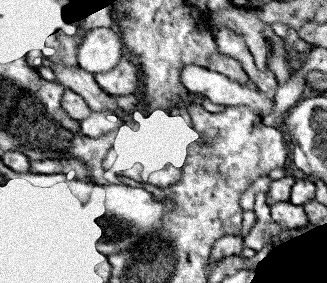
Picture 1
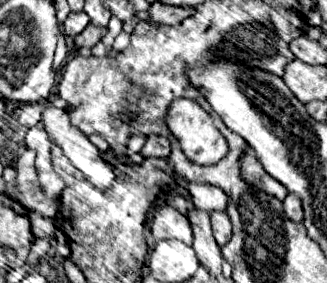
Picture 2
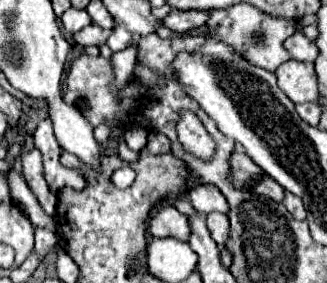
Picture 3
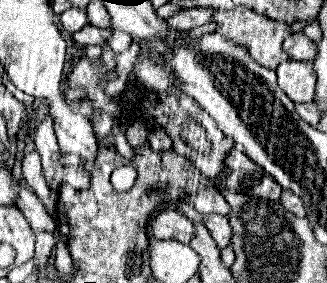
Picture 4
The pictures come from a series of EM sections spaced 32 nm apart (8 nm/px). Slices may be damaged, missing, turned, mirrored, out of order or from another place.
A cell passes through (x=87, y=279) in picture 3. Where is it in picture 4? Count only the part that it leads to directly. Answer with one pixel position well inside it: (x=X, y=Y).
(x=105, y=230)

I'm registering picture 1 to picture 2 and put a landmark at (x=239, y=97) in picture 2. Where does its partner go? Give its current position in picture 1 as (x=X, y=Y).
(x=129, y=213)

